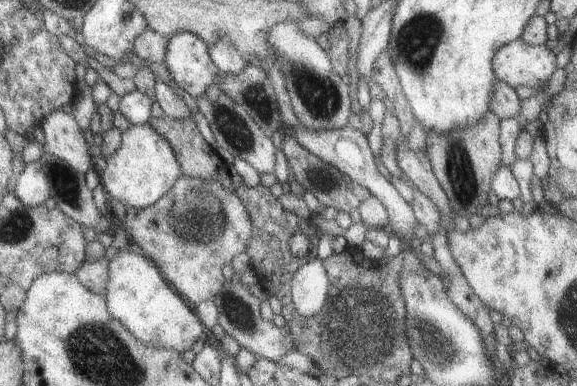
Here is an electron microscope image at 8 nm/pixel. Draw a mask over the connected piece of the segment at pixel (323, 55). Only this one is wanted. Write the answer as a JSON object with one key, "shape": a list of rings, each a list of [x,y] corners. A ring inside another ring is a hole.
{"shape":[[[293,22],[276,23],[268,29],[267,45],[271,49],[272,64],[279,67],[294,114],[303,127],[315,131],[337,129],[348,124],[350,97],[348,85],[342,82],[331,67],[327,52],[315,39],[306,36]]]}

